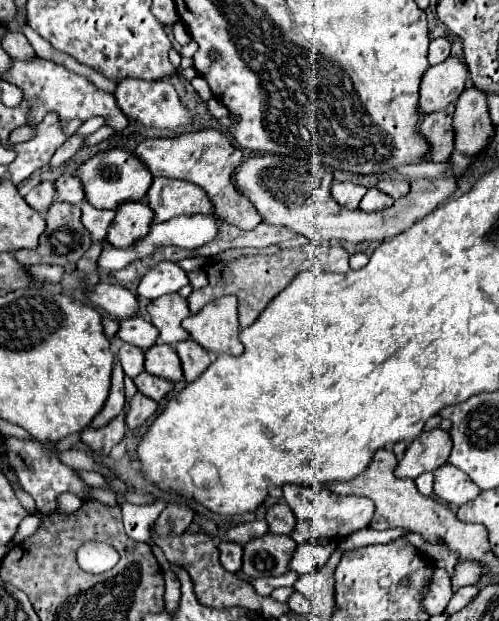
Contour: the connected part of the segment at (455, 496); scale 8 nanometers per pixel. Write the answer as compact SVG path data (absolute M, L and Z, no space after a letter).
M443 464L441 468L437 468L433 476L435 476L435 486L433 486L435 496L445 500L447 504L453 504L453 506L467 504L475 500L481 492L465 472L459 472L459 468L451 464Z

